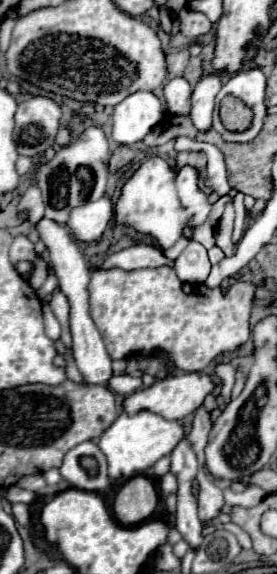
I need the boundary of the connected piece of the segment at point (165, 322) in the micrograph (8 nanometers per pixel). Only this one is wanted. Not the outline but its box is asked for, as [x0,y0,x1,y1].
[89,265,255,373]

